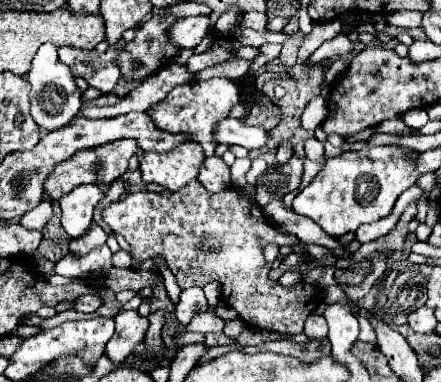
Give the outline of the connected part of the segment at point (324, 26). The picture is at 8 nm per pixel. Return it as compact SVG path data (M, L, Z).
M338 18L333 20L317 22L313 26L313 32L307 34L307 38L303 40L303 46L299 48L299 56L297 56L297 64L303 64L315 48L319 48L323 42L335 38L342 31L342 24Z

